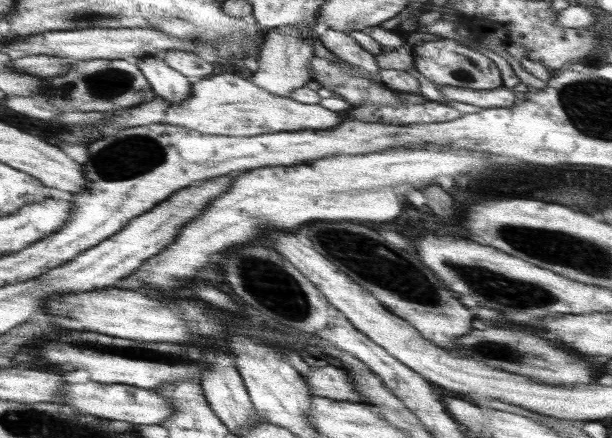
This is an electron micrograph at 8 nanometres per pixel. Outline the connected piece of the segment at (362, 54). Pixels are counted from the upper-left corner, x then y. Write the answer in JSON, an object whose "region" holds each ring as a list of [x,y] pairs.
{"region":[[[326,27],[321,29],[319,40],[328,51],[350,65],[355,65],[372,73],[380,70],[375,55],[361,48],[349,33]]]}

